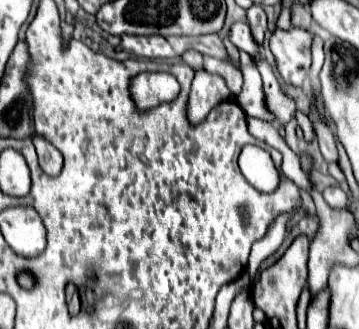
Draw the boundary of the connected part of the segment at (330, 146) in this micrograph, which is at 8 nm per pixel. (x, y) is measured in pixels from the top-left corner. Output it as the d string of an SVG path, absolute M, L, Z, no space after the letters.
M312 116L312 122L314 122L314 132L316 132L316 140L320 144L320 152L324 156L324 160L330 164L330 162L338 162L338 148L336 148L336 138L334 134L322 124L318 122L314 116Z

